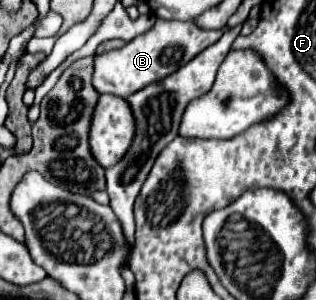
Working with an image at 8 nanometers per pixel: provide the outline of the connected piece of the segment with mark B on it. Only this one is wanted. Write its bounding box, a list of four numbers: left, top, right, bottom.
[92,19,224,97]

